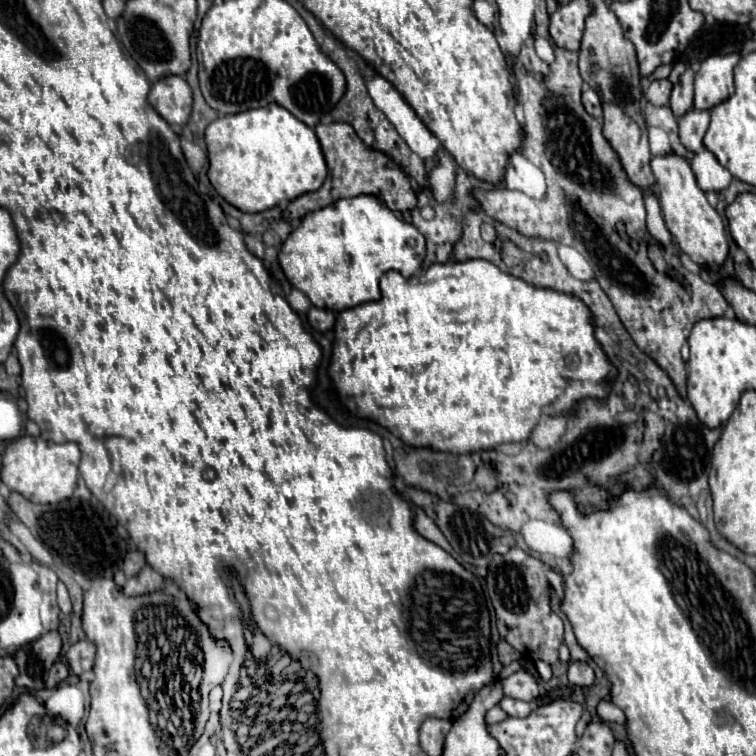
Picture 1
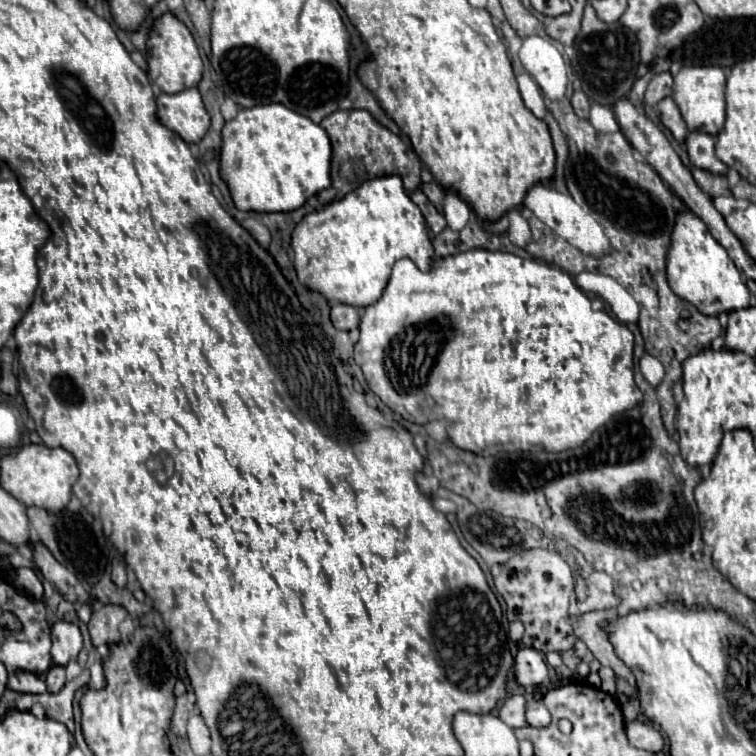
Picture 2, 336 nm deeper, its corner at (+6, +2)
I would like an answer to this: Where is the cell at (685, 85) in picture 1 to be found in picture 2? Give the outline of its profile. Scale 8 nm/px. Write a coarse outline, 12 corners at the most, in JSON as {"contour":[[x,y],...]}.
{"contour":[[668,96],[658,104],[660,122],[682,144],[688,128],[678,104]]}

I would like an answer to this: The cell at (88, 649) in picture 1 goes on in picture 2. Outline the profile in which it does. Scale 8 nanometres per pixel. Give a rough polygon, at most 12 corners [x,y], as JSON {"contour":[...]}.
{"contour":[[52,626],[52,660],[66,666],[82,650],[80,628]]}

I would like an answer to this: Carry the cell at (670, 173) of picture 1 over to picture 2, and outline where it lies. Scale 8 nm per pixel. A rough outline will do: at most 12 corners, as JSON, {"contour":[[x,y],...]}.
{"contour":[[690,210],[666,252],[674,294],[704,314],[750,304],[728,252]]}

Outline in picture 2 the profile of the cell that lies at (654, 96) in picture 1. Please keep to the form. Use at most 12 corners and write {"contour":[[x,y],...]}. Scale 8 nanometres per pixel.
{"contour":[[660,72],[646,88],[646,104],[654,106],[672,94],[672,74]]}

